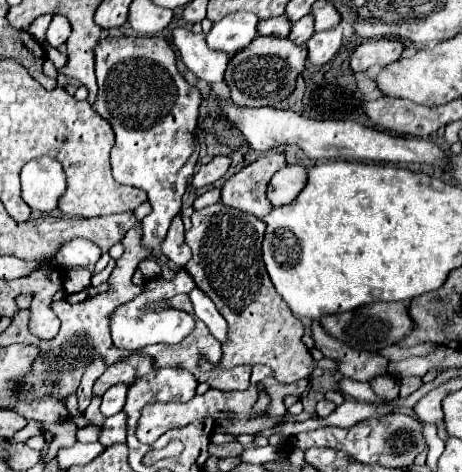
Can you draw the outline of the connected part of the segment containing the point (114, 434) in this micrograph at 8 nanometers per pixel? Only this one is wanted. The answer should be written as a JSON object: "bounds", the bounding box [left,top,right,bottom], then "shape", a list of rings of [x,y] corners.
{"bounds":[98,411,127,448],"shape":[[[121,411],[112,416],[112,418],[104,418],[102,424],[98,424],[100,428],[100,444],[104,448],[112,446],[112,444],[122,444],[126,442],[127,426],[126,414]]]}

